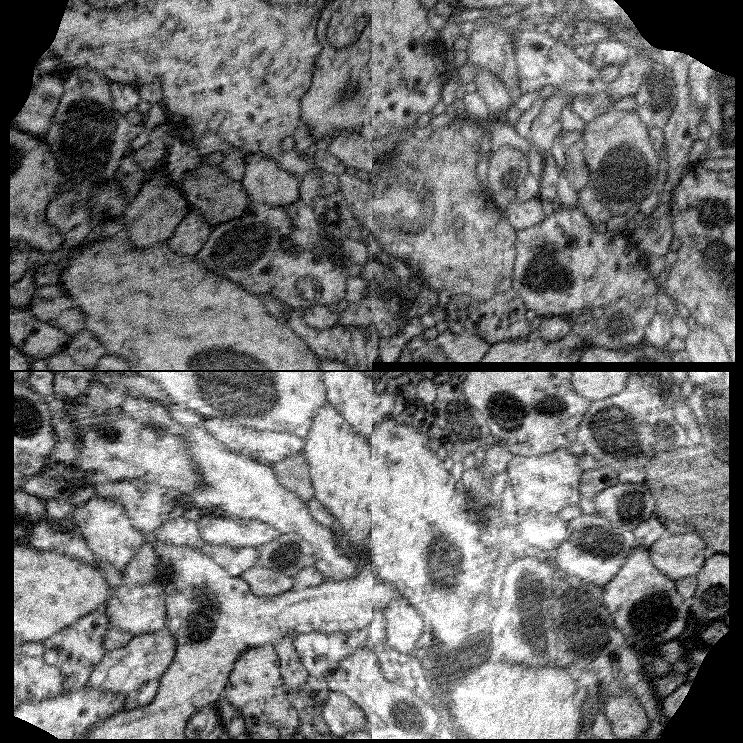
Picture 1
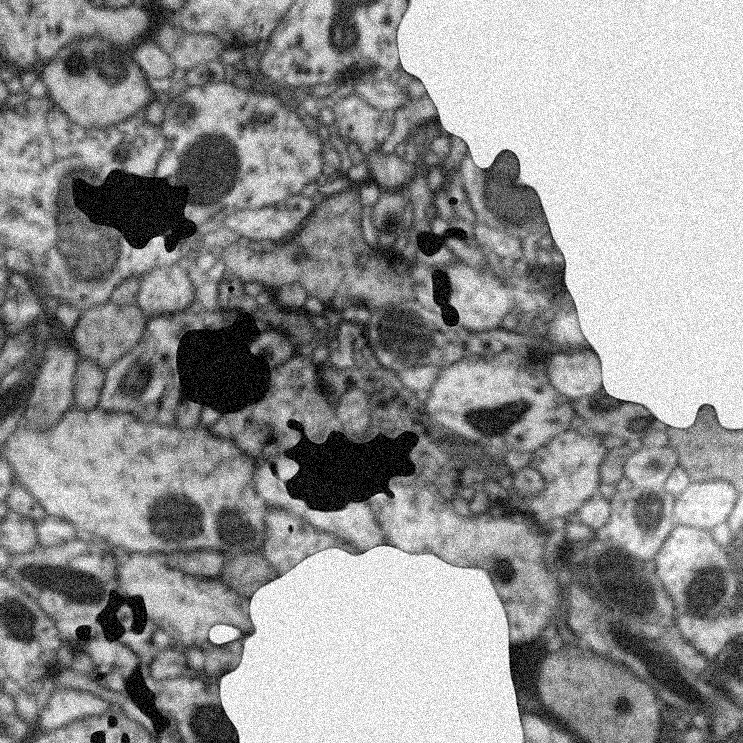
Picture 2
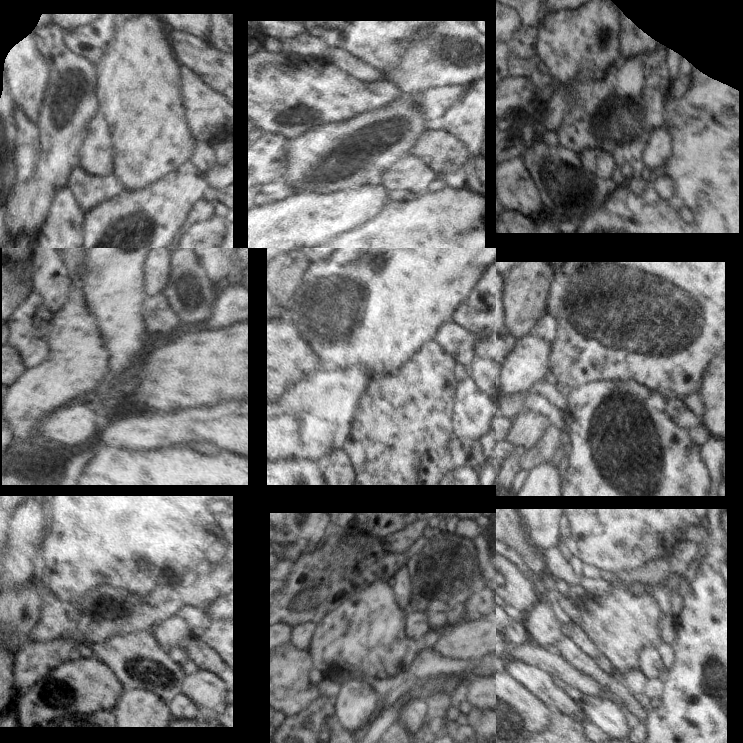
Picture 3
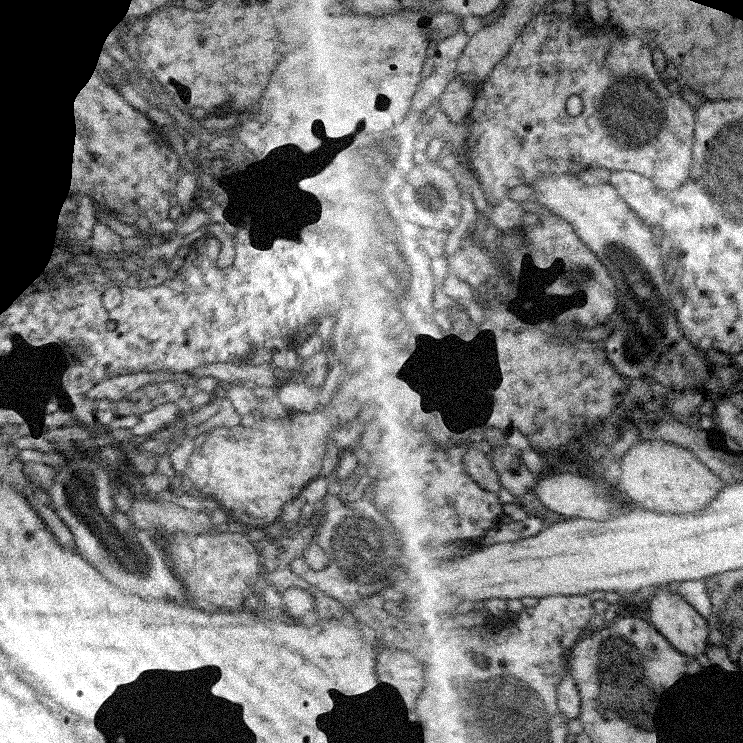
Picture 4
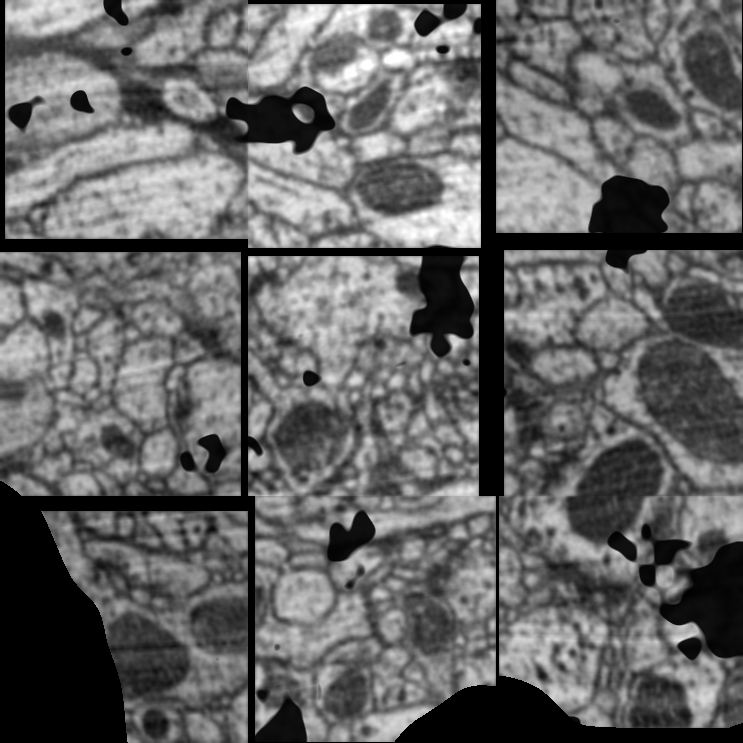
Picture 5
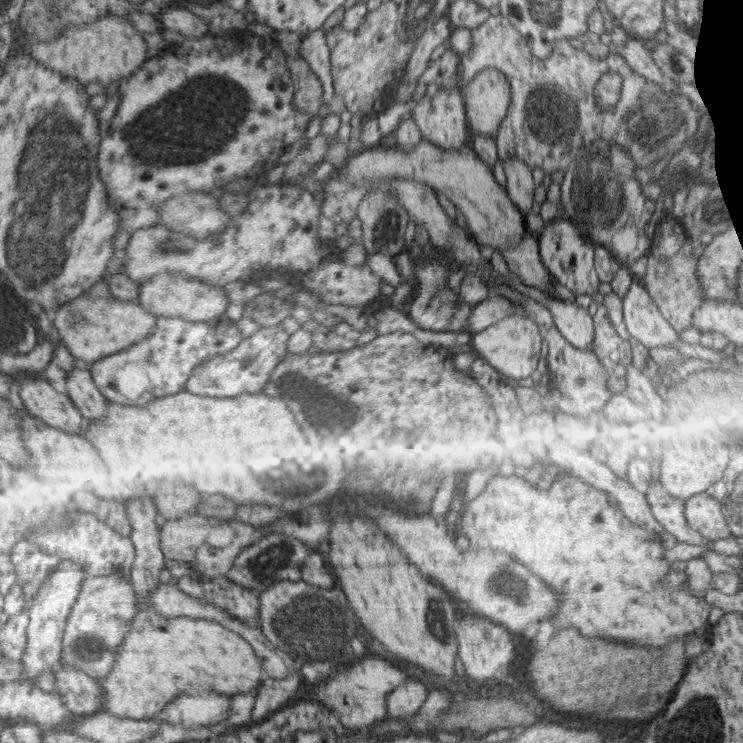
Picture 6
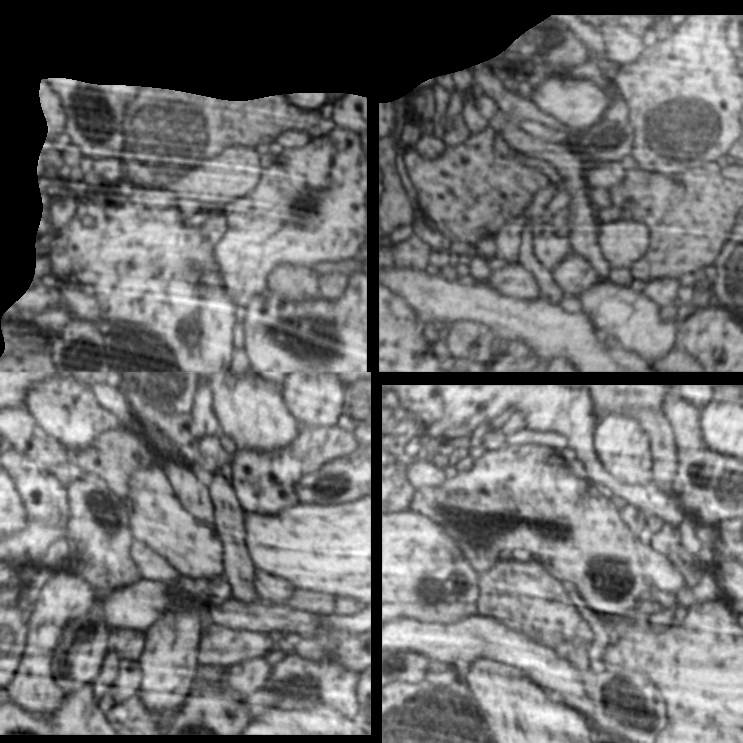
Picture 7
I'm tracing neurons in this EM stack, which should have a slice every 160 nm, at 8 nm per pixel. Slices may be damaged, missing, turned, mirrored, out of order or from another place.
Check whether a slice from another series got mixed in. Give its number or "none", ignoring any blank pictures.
4

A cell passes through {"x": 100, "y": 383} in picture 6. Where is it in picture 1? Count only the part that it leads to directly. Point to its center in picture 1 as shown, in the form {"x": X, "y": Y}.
{"x": 247, "y": 251}

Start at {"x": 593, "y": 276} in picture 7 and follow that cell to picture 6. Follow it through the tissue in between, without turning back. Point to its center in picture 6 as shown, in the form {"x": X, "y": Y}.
{"x": 448, "y": 118}

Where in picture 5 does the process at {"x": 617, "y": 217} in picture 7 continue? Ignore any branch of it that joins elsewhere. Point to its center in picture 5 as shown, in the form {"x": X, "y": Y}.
{"x": 222, "y": 636}

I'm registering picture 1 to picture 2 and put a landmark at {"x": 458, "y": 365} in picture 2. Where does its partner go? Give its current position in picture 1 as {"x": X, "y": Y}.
{"x": 522, "y": 346}

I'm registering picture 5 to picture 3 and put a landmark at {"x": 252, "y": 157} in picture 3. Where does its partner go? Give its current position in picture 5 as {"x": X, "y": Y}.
{"x": 535, "y": 27}

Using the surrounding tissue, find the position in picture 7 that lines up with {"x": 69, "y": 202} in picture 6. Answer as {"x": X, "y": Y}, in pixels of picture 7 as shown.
{"x": 208, "y": 280}

